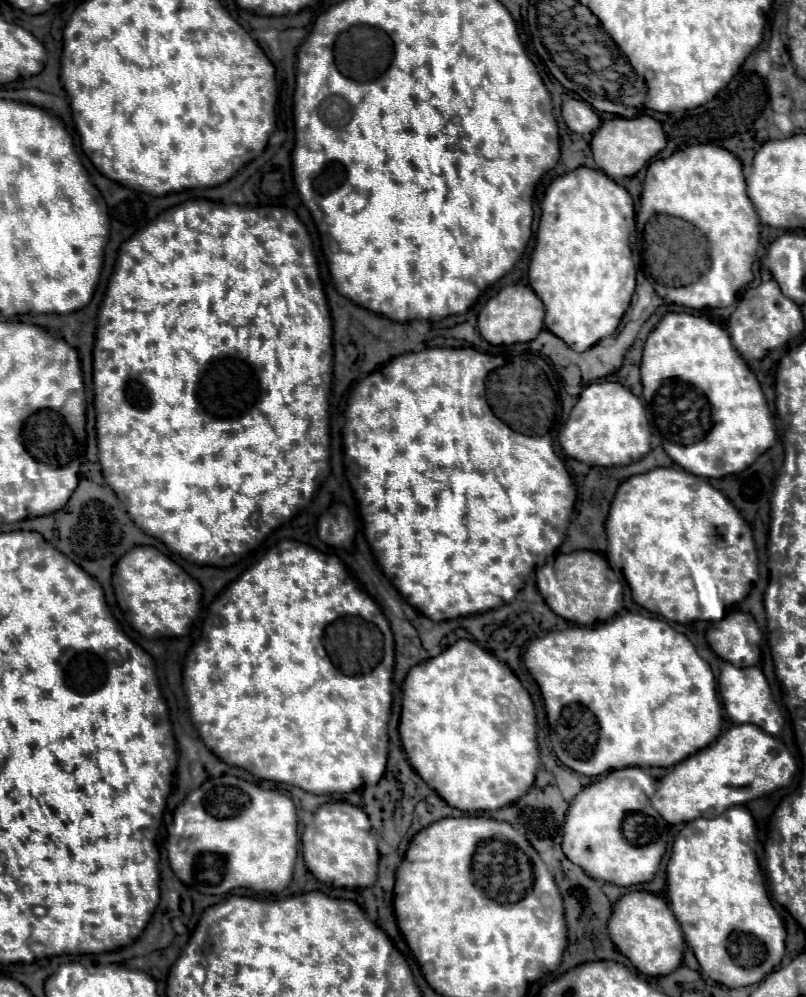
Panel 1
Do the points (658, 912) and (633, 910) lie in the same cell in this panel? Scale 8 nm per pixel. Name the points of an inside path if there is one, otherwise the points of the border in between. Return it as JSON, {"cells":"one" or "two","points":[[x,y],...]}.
{"cells":"one","points":[[647,912]]}

